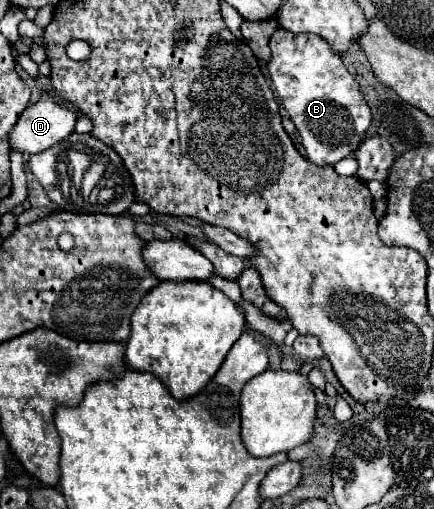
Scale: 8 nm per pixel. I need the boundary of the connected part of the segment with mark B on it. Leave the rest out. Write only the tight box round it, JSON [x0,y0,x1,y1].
[268,29,372,165]

